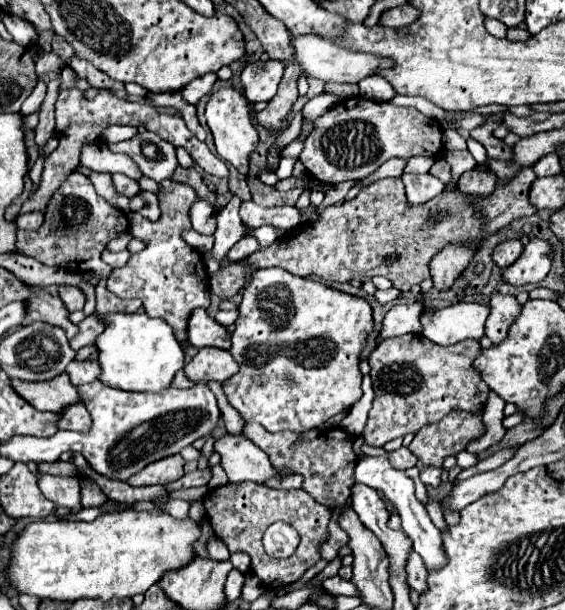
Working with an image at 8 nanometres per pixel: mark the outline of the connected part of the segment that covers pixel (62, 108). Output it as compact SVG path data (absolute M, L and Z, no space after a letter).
M64 89L56 101L56 131L62 133L62 137L58 139L58 147L56 151L44 161L44 171L40 177L40 187L34 191L34 195L30 197L30 201L26 201L22 205L22 213L30 213L30 211L44 211L50 193L54 193L62 181L70 175L70 171L74 171L80 165L80 147L82 145L92 145L100 141L100 135L106 127L110 125L144 125L148 131L160 135L164 141L176 145L176 147L184 147L190 157L196 161L196 165L200 165L208 175L216 175L216 177L228 177L228 167L224 165L222 159L218 159L214 153L210 153L208 145L198 141L188 127L184 125L182 117L174 117L174 115L164 115L158 113L156 107L152 103L132 103L128 99L118 99L112 91L108 89L98 89L96 97L90 101L84 97L84 93L80 89Z

